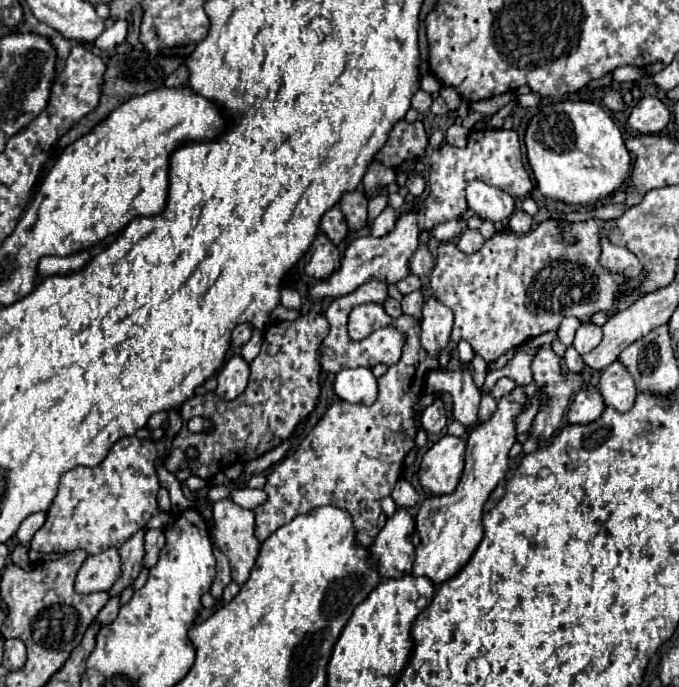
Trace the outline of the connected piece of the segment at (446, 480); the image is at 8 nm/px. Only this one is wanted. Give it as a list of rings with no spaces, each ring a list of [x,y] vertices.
[[[442,436],[422,458],[418,476],[422,488],[432,494],[450,494],[460,482],[464,470],[466,440],[458,436]]]

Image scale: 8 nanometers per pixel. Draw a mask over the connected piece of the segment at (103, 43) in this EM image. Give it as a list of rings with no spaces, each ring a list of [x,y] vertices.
[[[118,20],[118,22],[114,22],[114,26],[110,26],[110,28],[106,28],[106,30],[102,32],[102,36],[94,42],[94,46],[98,46],[100,50],[110,50],[110,48],[114,48],[118,42],[124,42],[126,32],[128,32],[126,20]]]

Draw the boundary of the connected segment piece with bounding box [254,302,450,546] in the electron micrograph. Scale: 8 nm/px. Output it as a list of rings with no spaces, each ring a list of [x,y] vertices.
[[[360,304],[348,316],[348,336],[352,340],[364,340],[376,328],[396,326],[406,332],[408,342],[402,352],[402,360],[388,368],[386,376],[378,380],[378,398],[374,404],[350,404],[344,400],[334,402],[318,424],[308,432],[292,458],[270,468],[266,476],[268,500],[254,508],[256,536],[266,540],[274,530],[292,522],[296,516],[310,512],[318,506],[338,506],[352,514],[358,542],[370,546],[386,522],[386,514],[380,508],[380,498],[390,496],[404,466],[404,458],[416,446],[416,432],[420,428],[422,412],[414,410],[418,404],[428,372],[444,370],[450,362],[450,350],[444,348],[436,356],[430,356],[420,344],[420,322],[408,314],[390,318],[380,304]]]

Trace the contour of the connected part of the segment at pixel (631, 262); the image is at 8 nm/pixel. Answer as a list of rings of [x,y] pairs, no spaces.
[[[606,236],[600,238],[600,264],[612,272],[612,274],[622,274],[626,278],[634,278],[642,272],[642,264],[634,252],[630,252],[626,246],[618,246],[610,242]]]

